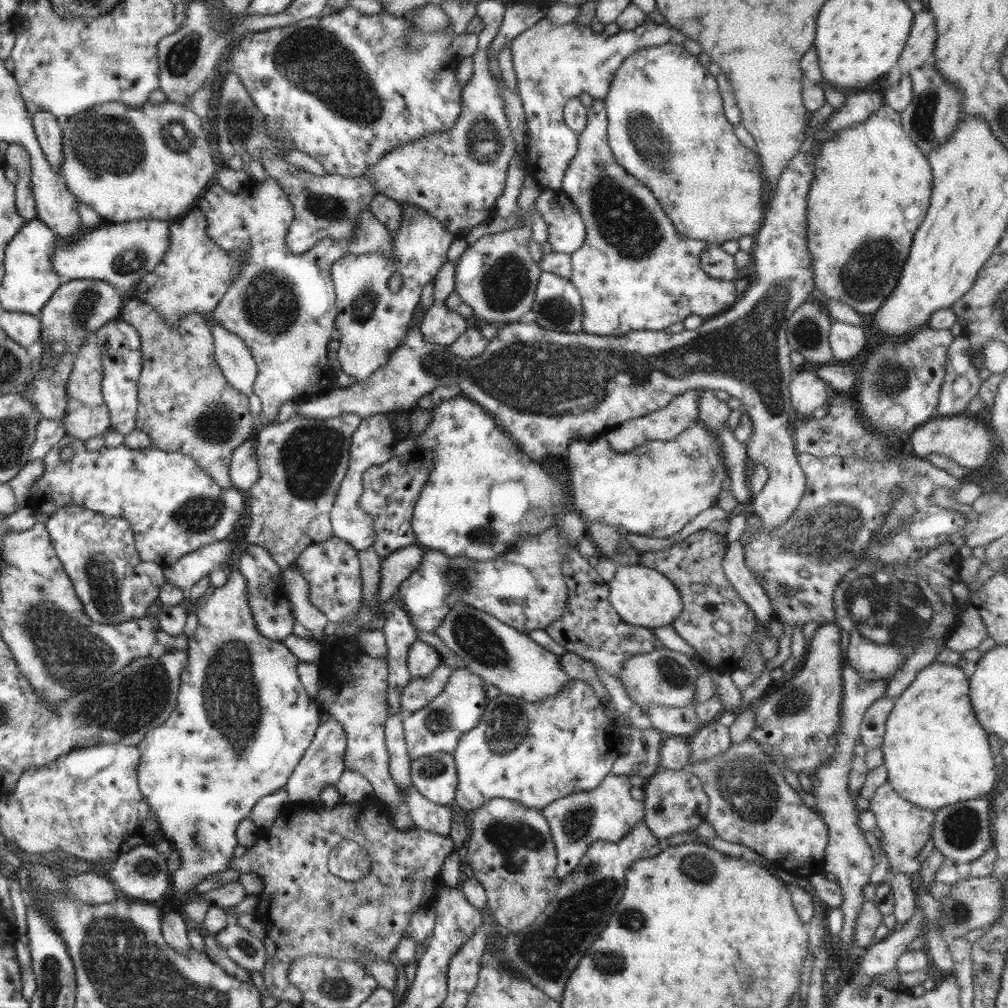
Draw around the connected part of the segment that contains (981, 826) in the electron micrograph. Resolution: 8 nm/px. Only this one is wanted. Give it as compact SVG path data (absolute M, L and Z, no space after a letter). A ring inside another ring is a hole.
M980 797L979 799L955 802L936 810L934 812L935 821L931 830L931 837L934 838L936 850L956 865L970 863L983 856L986 850L993 846L992 828L990 828L990 820L988 819L990 807L989 799Z

